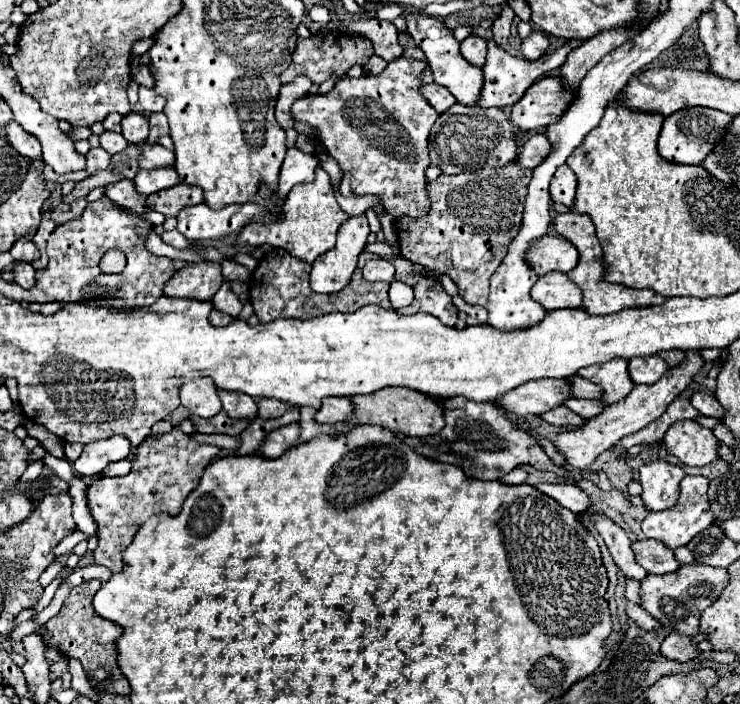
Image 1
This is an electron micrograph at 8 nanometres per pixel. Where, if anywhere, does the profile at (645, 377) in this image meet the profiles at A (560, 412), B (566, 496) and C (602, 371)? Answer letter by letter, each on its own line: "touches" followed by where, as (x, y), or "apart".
A: apart
B: apart
C: touches (629, 374)

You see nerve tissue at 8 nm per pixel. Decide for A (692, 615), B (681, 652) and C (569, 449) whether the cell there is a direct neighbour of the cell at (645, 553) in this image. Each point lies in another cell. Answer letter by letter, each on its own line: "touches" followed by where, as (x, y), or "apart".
A: touches (664, 573)
B: apart
C: apart

